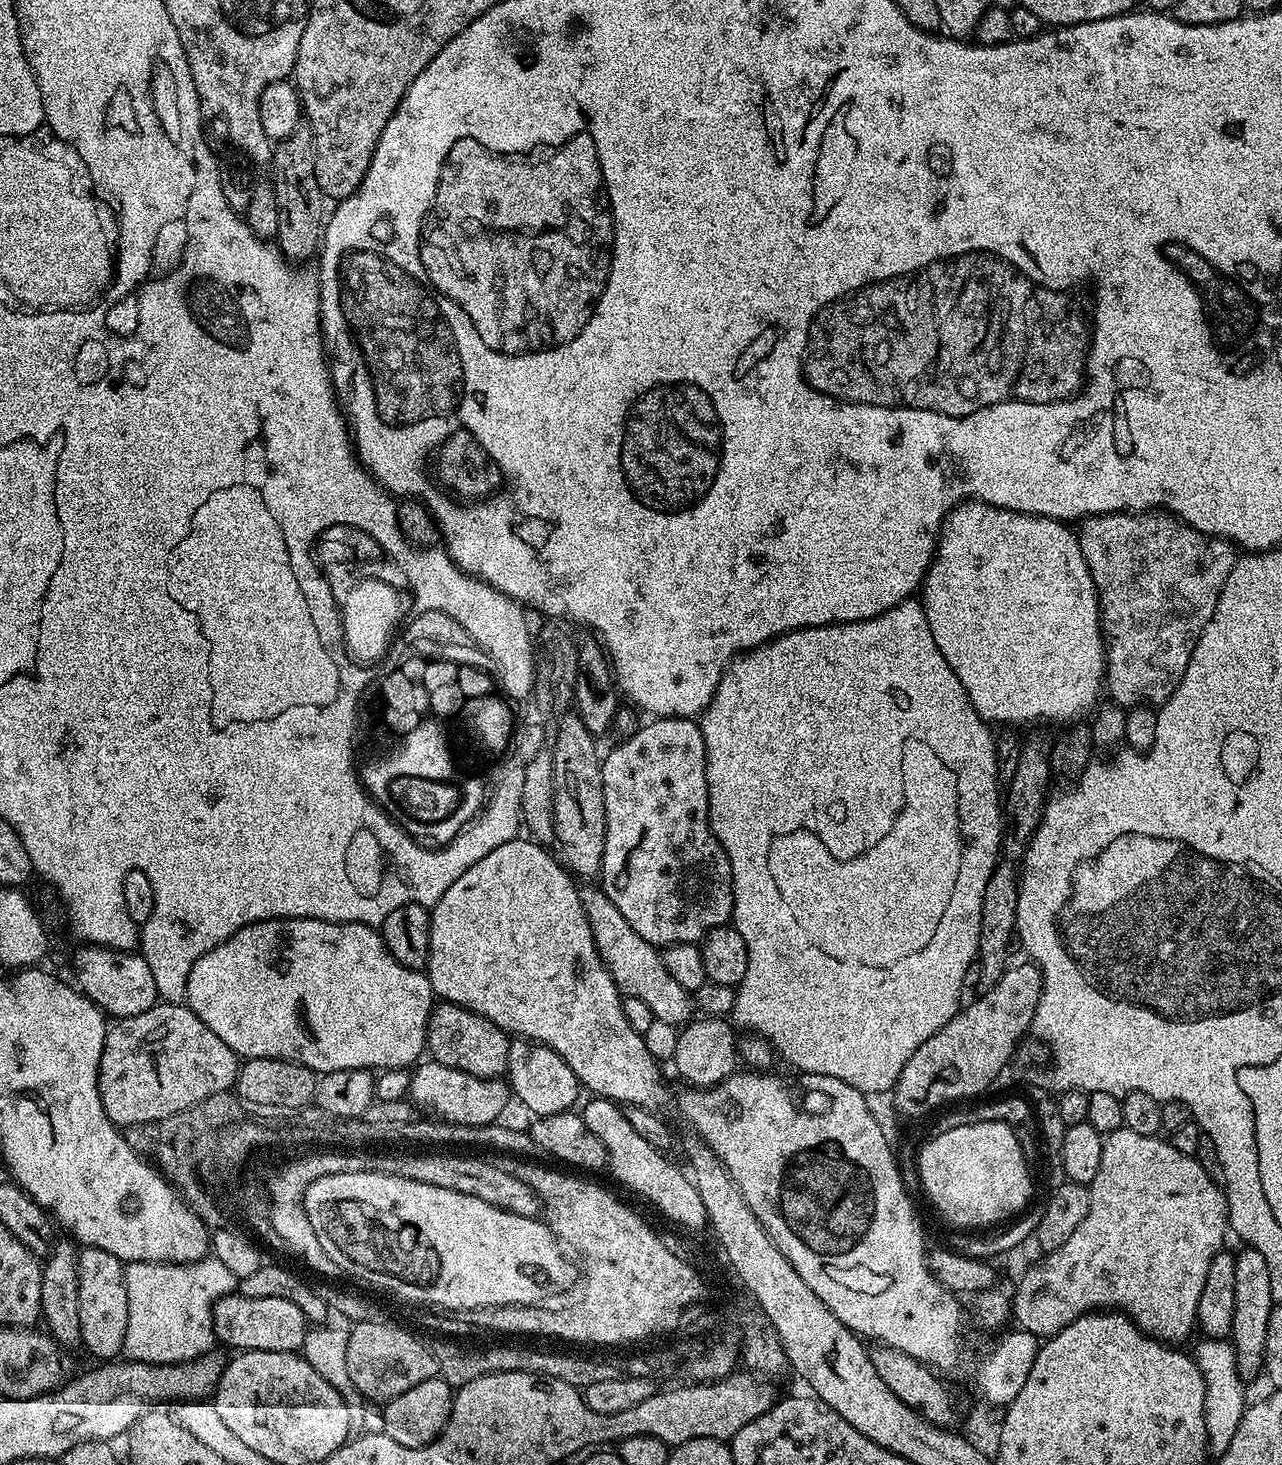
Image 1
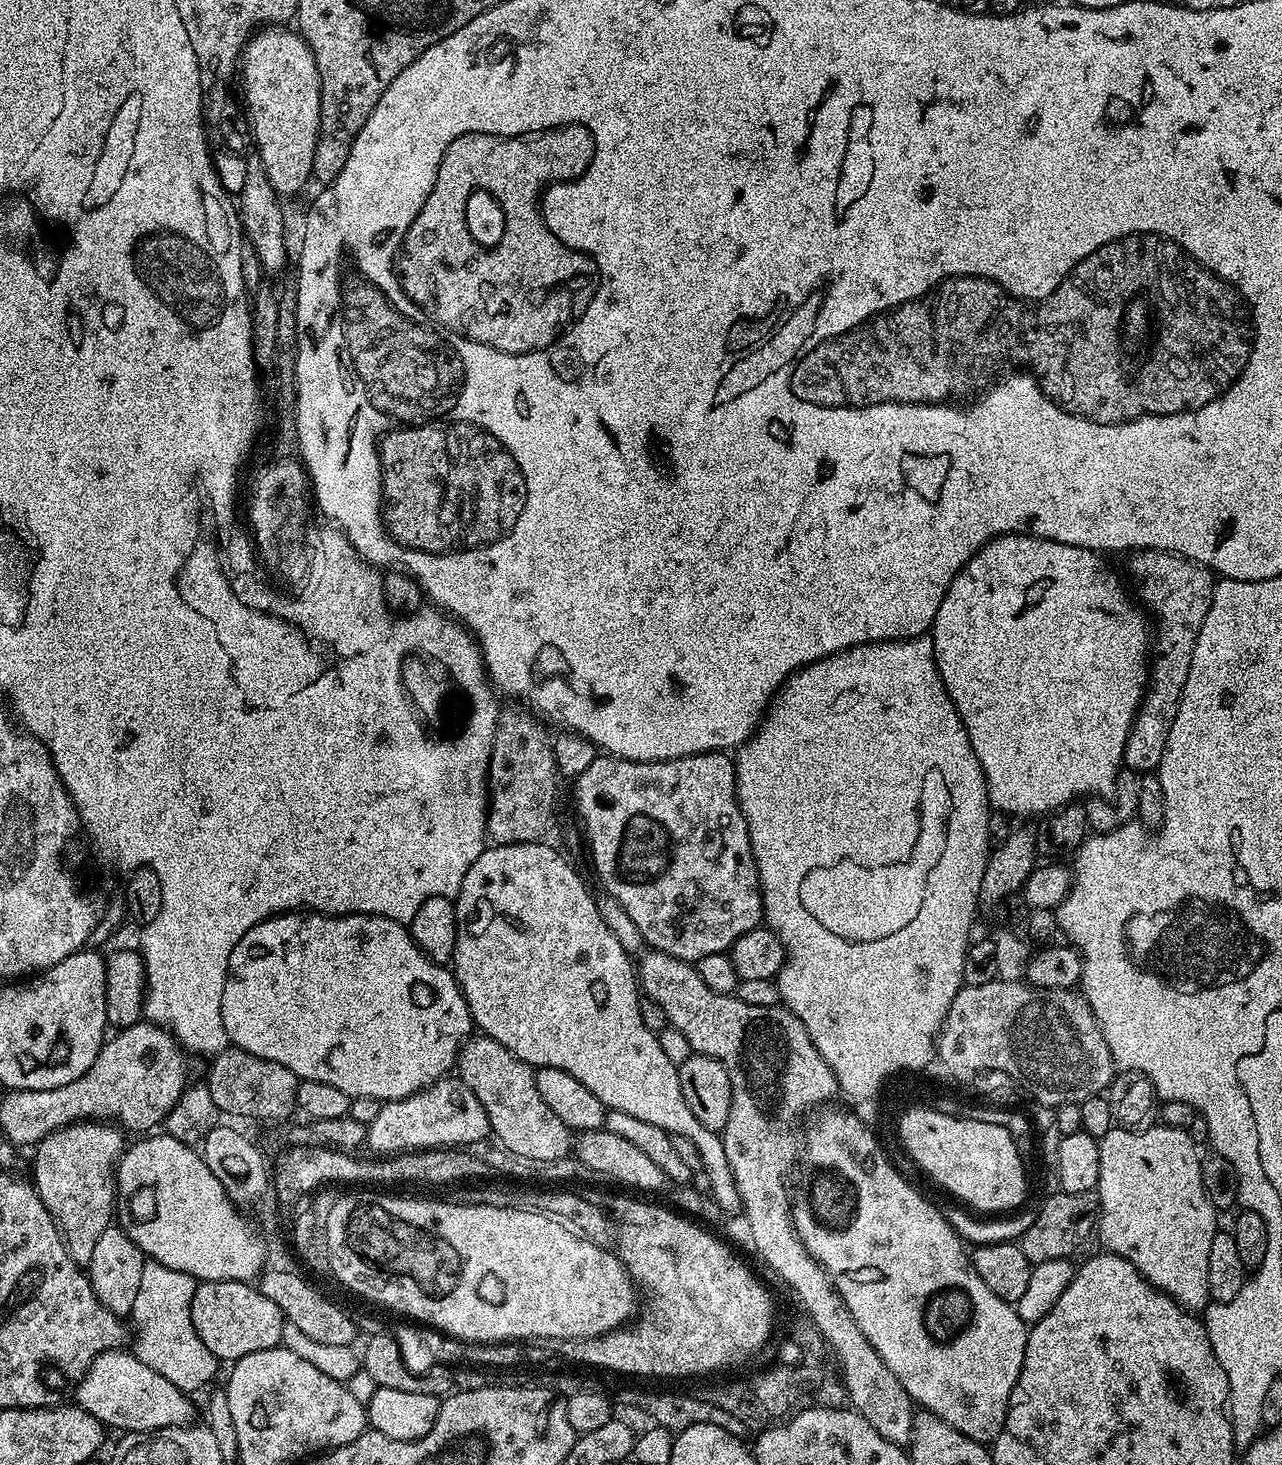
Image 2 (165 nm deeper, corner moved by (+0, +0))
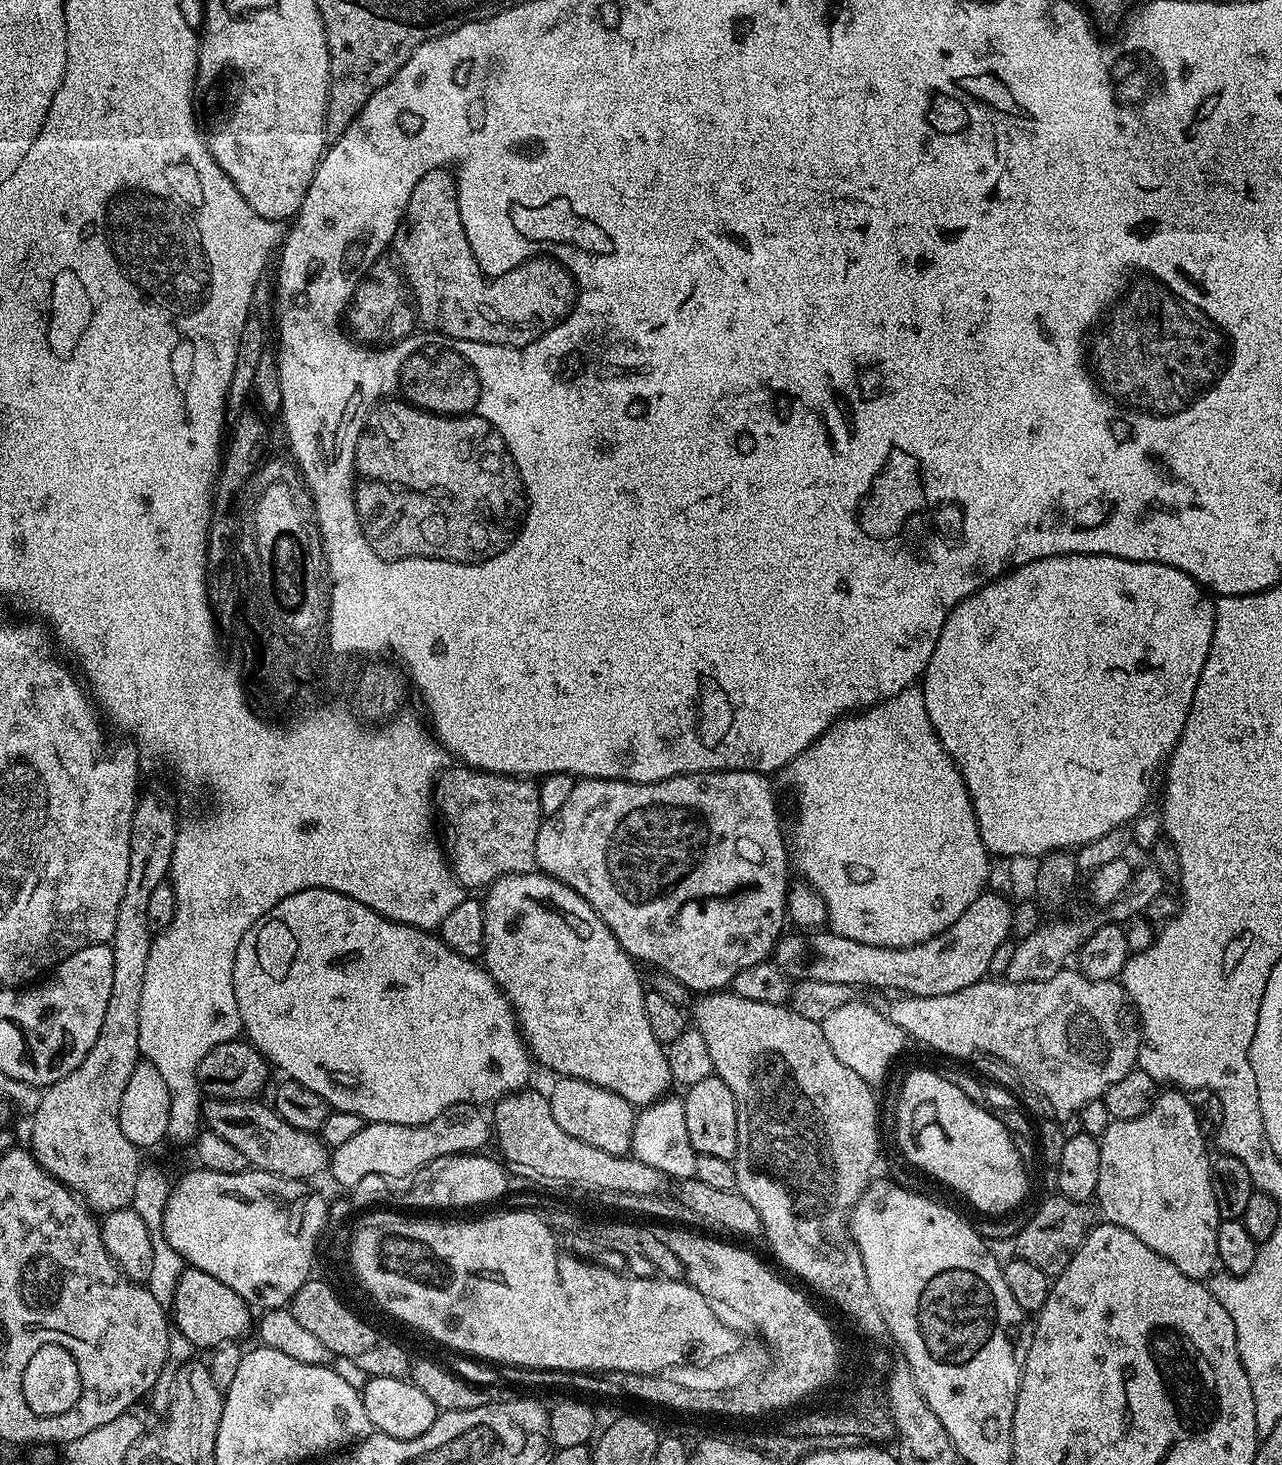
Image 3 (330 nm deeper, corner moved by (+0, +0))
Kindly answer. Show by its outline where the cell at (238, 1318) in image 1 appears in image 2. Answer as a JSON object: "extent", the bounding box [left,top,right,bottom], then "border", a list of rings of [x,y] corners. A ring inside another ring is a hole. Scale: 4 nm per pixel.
{"extent":[190,1280,286,1362],"border":[[[205,1280],[197,1283],[190,1306],[190,1318],[198,1338],[202,1338],[206,1345],[206,1350],[210,1350],[210,1354],[214,1354],[220,1362],[235,1362],[246,1354],[277,1347],[283,1341],[286,1323],[282,1310],[278,1310],[278,1306],[274,1306],[274,1302],[270,1302],[270,1298],[266,1298],[259,1287],[243,1280]]]}

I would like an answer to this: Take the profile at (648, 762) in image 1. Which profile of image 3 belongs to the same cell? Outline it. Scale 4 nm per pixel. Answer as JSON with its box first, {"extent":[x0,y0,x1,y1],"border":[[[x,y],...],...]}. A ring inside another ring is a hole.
{"extent":[536,770,790,994],"border":[[[746,770],[687,772],[653,784],[635,784],[629,780],[577,779],[568,801],[541,823],[536,839],[536,868],[570,886],[570,890],[579,894],[596,911],[598,918],[606,922],[614,938],[618,938],[622,950],[626,950],[633,961],[645,960],[646,963],[653,964],[653,969],[673,976],[696,994],[727,989],[732,979],[746,970],[746,966],[765,963],[773,955],[776,942],[785,931],[787,894],[790,887],[790,852],[786,847],[786,836],[780,833],[780,812],[776,809],[776,796],[772,793],[772,784],[768,780],[771,779],[763,772]]]}

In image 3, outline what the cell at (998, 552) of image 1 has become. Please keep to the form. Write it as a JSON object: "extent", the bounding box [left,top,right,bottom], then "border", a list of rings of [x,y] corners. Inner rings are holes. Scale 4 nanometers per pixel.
{"extent":[922,554,1215,858],"border":[[[1094,554],[1051,556],[1012,568],[967,596],[948,615],[922,677],[926,714],[930,714],[930,722],[942,746],[962,774],[976,811],[982,842],[993,857],[1039,858],[1049,852],[1079,850],[1086,842],[1094,842],[1094,838],[1110,834],[1110,830],[1131,825],[1147,809],[1144,807],[1152,792],[1152,771],[1167,761],[1182,734],[1202,666],[1206,666],[1206,658],[1210,654],[1215,621],[1213,597],[1206,594],[1190,574],[1165,564]]]}

